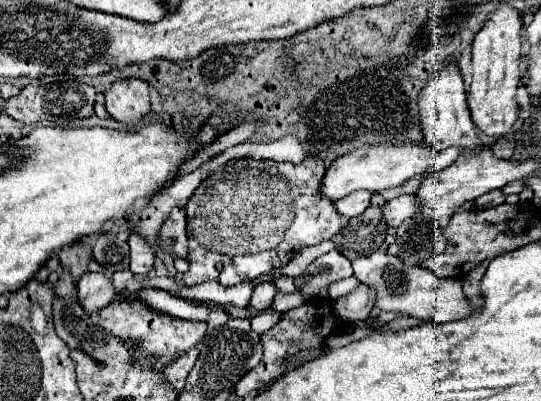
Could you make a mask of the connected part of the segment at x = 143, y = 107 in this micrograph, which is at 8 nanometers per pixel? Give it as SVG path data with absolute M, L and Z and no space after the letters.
M118 79L104 93L104 97L106 111L122 123L134 123L150 111L148 83L142 79Z

